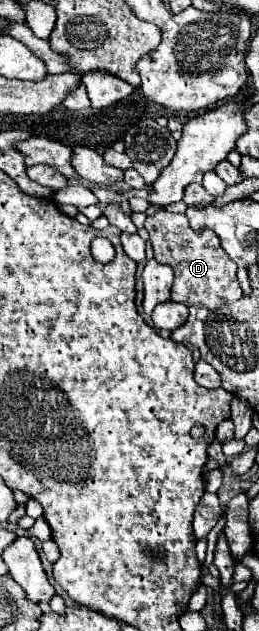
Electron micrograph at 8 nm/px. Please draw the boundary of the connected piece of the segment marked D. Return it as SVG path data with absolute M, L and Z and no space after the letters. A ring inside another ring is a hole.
M157 211L145 221L155 259L163 265L175 269L175 281L171 289L171 301L191 305L203 305L207 309L217 309L221 305L237 301L243 291L237 281L237 265L227 257L225 249L219 243L219 237L211 231L193 231L185 215L171 211Z

